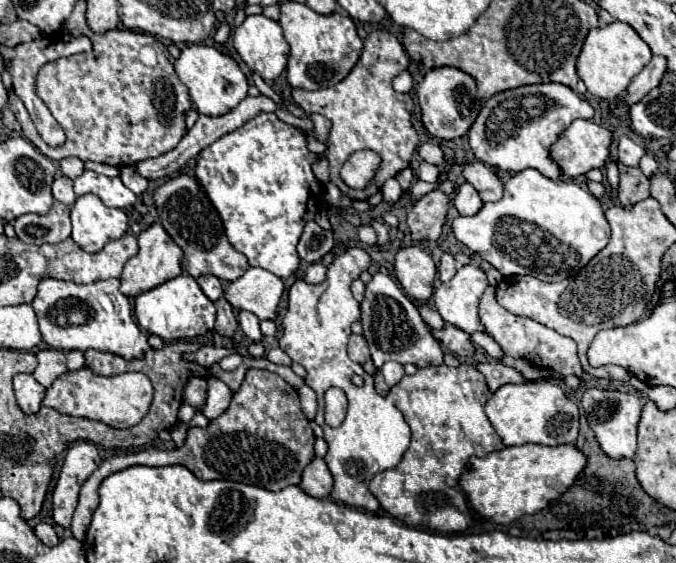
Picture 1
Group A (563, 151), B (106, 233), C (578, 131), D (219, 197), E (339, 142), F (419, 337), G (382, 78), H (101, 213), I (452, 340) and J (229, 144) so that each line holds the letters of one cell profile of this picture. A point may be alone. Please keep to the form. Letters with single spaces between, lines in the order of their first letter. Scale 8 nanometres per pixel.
A C
B H
D J
E G
F
I

